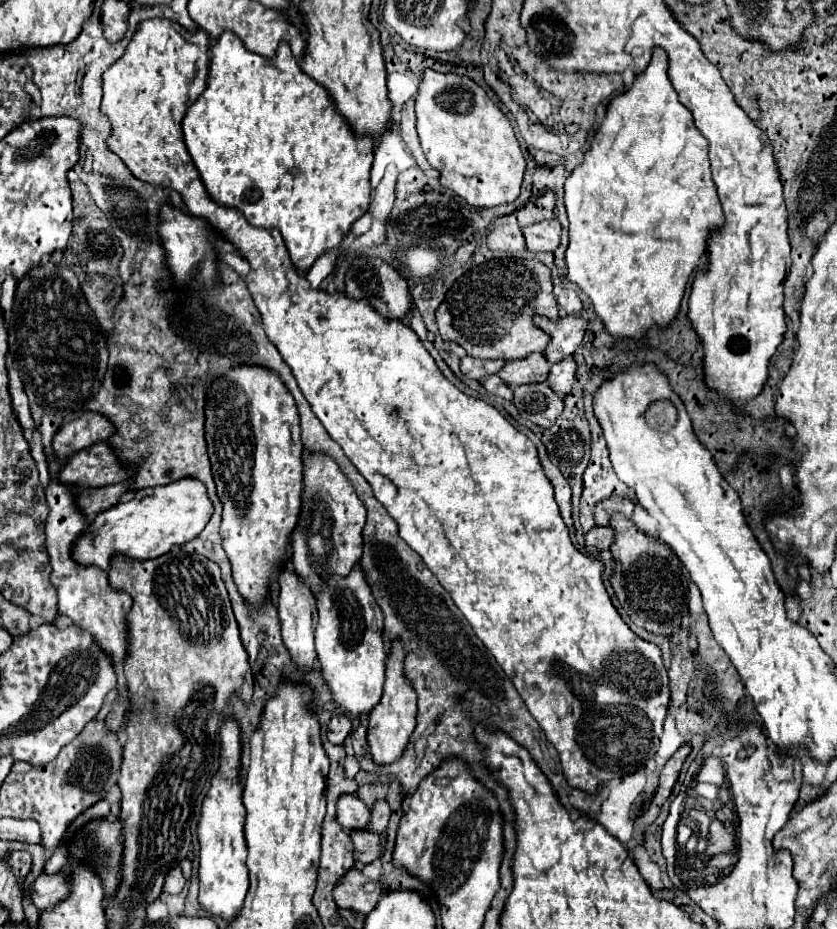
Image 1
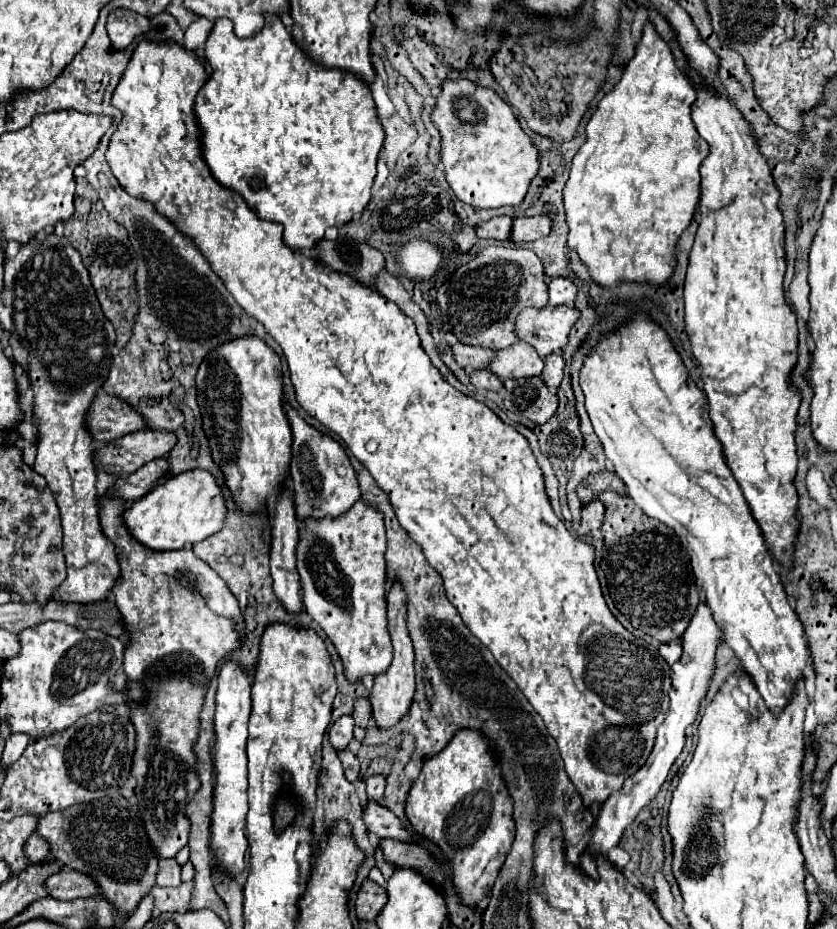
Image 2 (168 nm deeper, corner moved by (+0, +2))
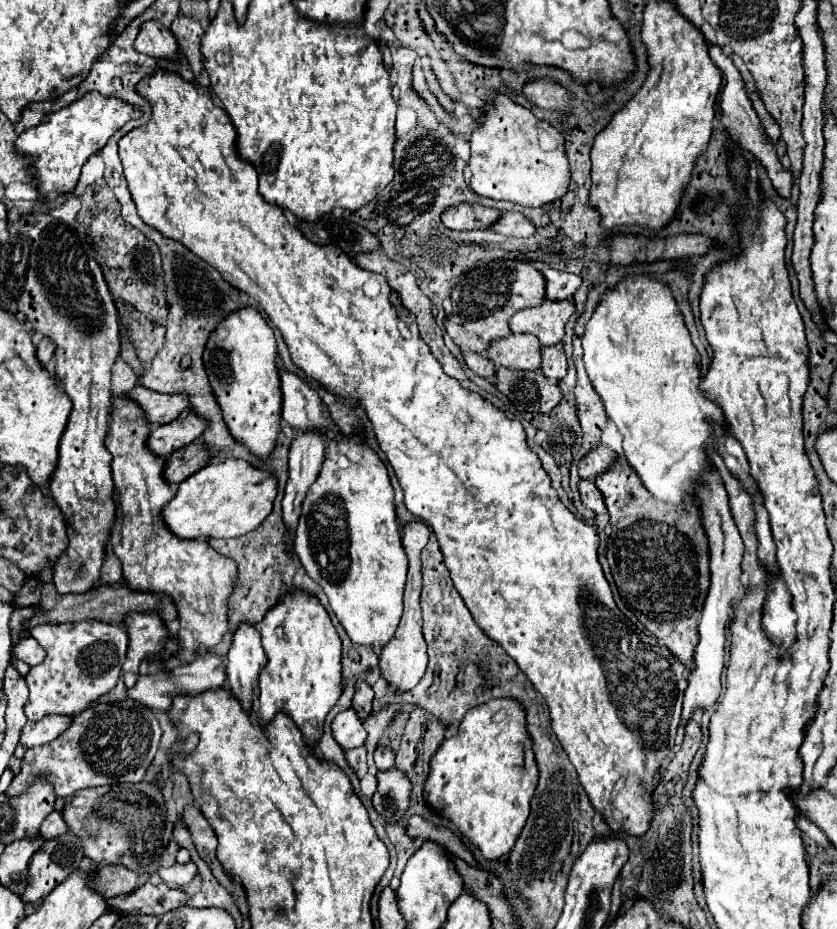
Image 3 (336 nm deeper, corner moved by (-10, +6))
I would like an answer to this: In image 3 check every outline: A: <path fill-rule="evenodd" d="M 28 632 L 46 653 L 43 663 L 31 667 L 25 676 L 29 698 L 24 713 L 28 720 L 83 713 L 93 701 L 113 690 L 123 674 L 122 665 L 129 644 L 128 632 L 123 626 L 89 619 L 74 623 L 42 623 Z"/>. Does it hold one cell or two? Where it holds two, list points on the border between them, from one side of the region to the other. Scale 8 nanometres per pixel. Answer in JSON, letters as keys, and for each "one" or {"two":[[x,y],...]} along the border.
{"A":"one"}

